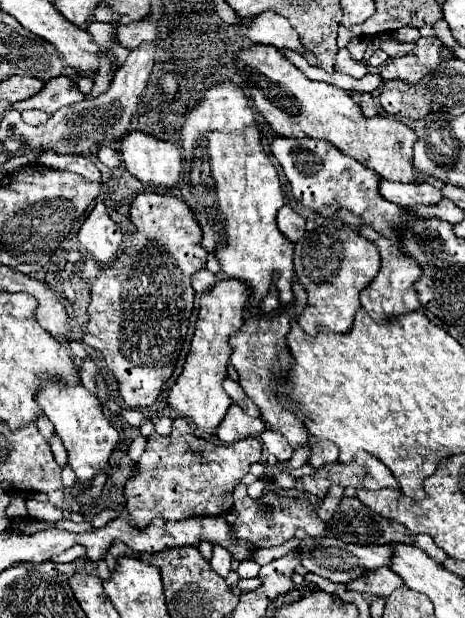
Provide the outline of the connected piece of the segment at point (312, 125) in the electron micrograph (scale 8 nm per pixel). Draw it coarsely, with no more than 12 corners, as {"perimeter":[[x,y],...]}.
{"perimeter":[[275,46],[237,62],[279,136],[327,140],[389,182],[417,134],[363,118],[345,90],[309,80]]}

